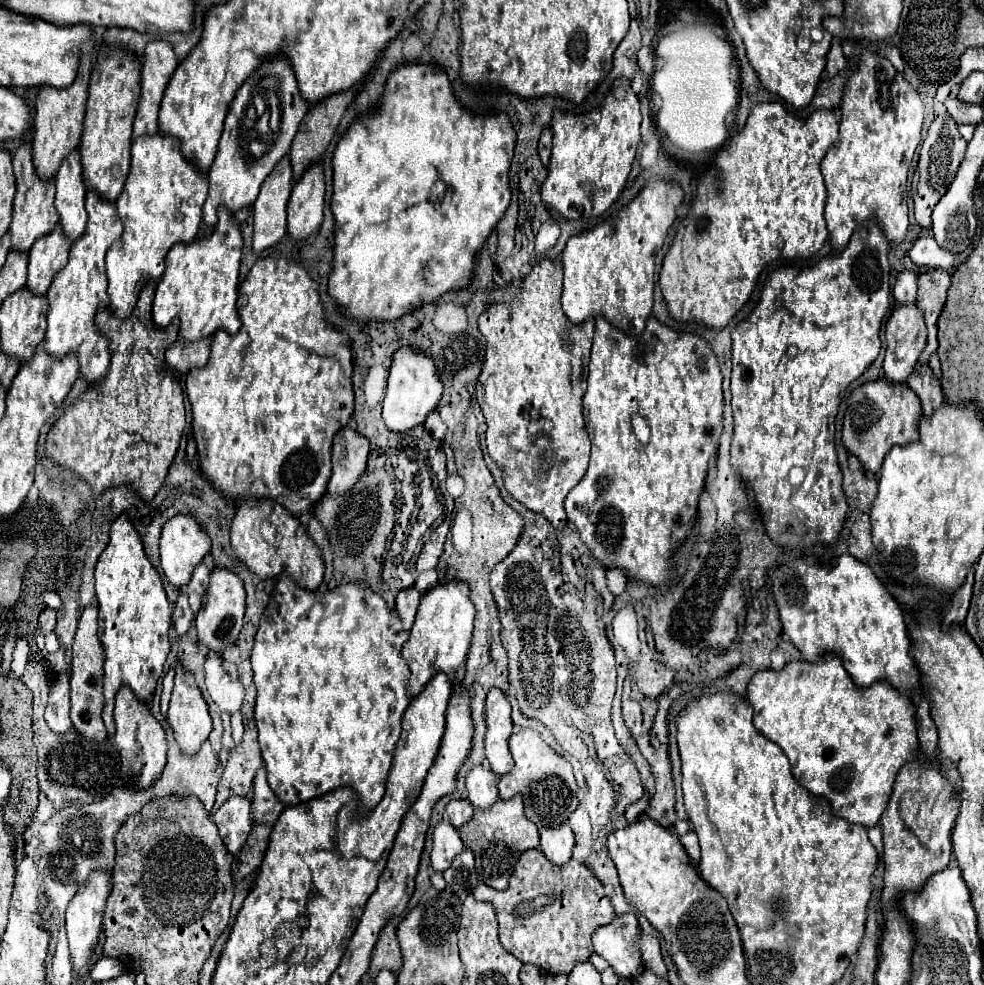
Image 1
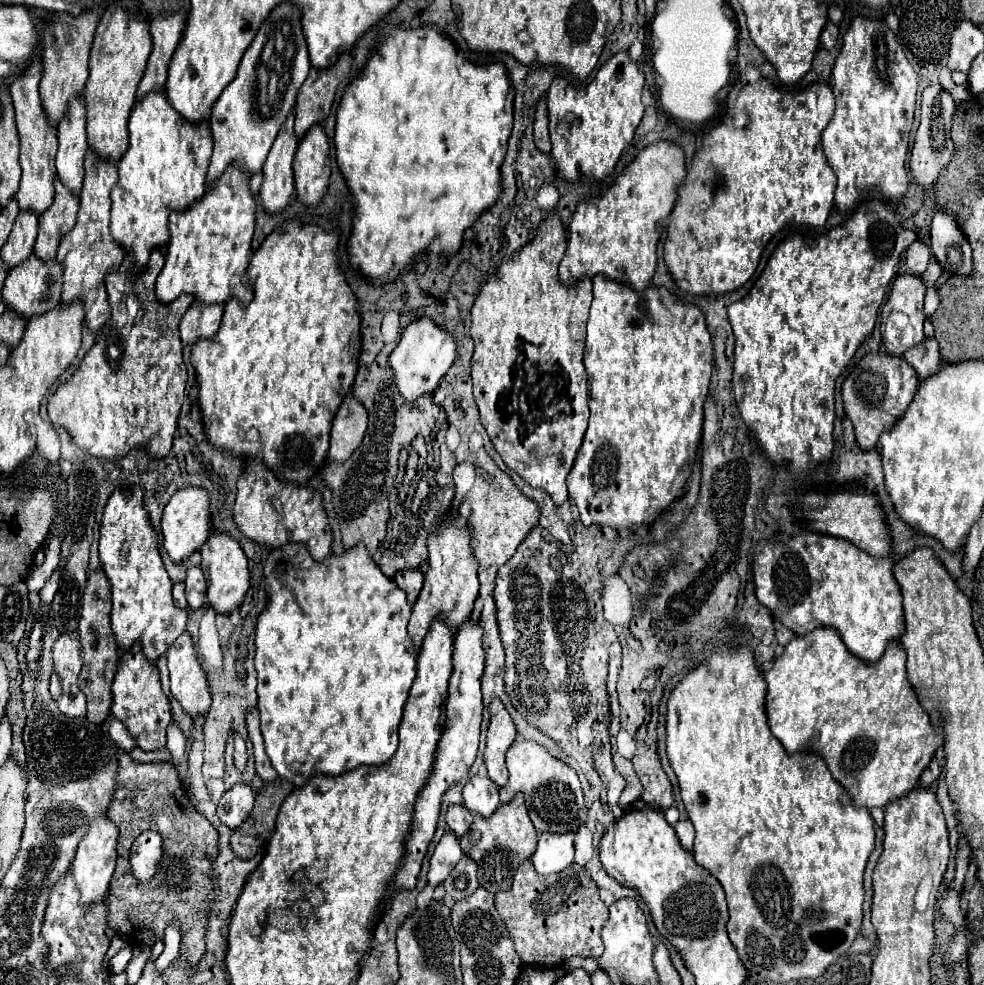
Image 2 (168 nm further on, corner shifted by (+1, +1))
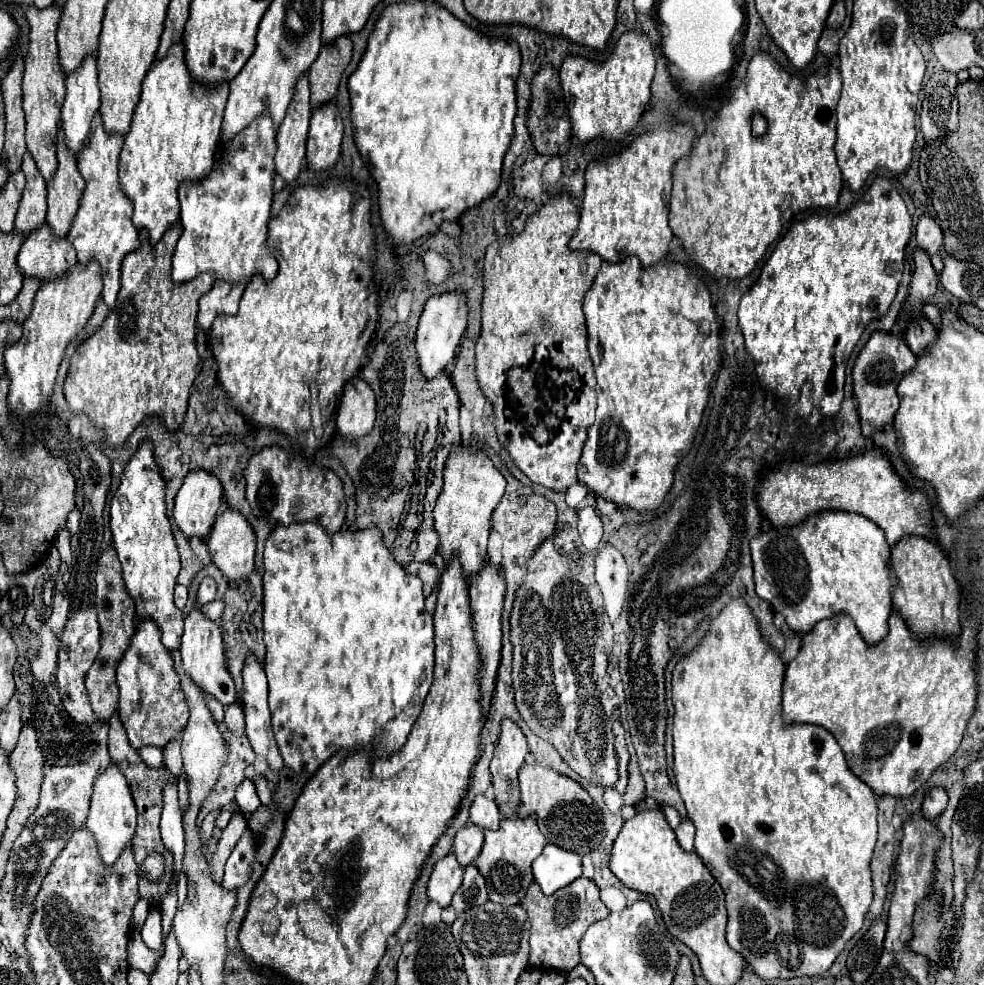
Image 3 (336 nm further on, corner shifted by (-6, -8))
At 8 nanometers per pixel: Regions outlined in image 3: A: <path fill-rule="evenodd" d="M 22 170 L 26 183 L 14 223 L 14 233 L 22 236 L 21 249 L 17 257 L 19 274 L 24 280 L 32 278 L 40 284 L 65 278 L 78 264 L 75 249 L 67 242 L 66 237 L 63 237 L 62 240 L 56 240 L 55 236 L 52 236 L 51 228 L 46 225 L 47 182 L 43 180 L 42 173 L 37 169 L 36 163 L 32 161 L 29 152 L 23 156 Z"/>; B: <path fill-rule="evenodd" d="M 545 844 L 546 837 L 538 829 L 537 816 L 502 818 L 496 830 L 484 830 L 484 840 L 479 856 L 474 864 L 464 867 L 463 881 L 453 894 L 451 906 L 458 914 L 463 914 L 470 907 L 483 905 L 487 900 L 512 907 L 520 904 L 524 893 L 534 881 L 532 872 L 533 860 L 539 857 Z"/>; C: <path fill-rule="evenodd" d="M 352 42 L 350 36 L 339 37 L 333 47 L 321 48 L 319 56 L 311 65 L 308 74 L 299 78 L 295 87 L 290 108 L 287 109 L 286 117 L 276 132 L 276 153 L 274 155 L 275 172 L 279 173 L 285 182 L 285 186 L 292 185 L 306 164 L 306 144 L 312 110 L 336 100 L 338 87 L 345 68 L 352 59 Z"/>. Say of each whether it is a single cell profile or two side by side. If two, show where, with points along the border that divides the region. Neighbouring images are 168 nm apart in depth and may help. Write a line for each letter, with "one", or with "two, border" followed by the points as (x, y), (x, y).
A: two, border (45, 224), (33, 231), (22, 240)
B: two, border (474, 864), (485, 882), (488, 899)
C: two, border (307, 75), (309, 93), (311, 110)

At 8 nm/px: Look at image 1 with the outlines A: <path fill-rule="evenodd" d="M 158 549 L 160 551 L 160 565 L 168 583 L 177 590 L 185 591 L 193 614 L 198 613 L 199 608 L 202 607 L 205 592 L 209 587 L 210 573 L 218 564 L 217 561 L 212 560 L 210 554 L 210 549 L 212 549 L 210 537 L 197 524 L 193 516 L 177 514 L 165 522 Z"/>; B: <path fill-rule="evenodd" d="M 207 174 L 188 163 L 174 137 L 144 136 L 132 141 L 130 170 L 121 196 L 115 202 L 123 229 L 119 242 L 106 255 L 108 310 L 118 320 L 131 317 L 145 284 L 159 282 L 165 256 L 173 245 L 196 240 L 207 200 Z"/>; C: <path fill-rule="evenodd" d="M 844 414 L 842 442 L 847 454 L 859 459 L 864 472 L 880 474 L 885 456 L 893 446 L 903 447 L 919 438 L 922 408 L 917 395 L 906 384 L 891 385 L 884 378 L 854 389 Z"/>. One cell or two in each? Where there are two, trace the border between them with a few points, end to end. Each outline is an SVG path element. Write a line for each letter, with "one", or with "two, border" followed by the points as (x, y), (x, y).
A: two, border (209, 554), (192, 571), (190, 581), (184, 588), (185, 590)
B: one
C: one

